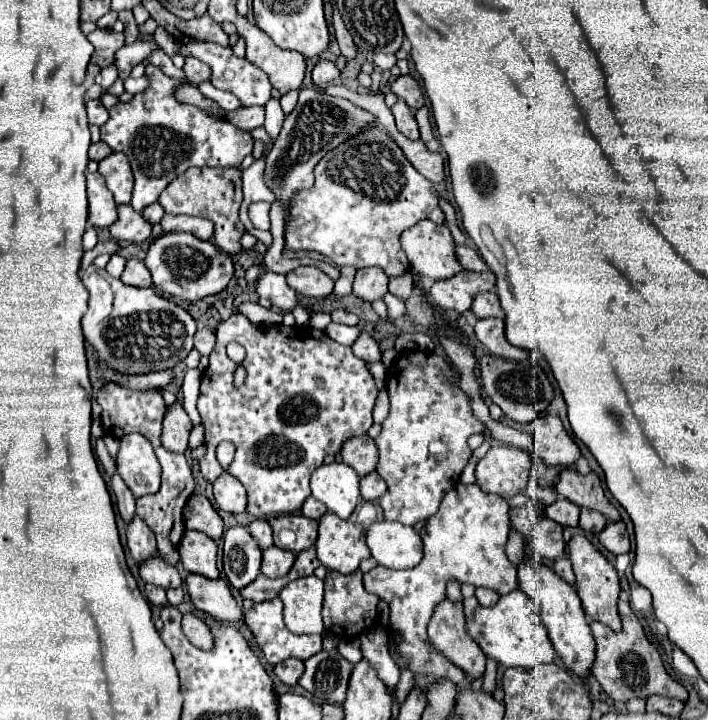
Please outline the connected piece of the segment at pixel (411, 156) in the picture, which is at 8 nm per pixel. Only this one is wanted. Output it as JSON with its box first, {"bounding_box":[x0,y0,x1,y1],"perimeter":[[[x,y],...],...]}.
{"bounding_box":[389,130,445,184],"perimeter":[[[393,130],[389,132],[391,138],[401,146],[403,154],[407,156],[407,160],[413,164],[413,168],[423,174],[427,180],[431,180],[433,184],[439,184],[445,178],[443,172],[443,158],[439,152],[429,152],[425,148],[425,144],[421,140],[407,140],[405,136],[401,136],[401,132]]]}

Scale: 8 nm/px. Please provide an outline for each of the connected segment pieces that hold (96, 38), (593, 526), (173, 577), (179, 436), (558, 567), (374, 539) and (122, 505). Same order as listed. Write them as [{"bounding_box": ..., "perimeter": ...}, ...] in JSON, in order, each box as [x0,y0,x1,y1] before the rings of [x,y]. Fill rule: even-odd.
[{"bounding_box":[87,28,125,64],"perimeter":[[[111,28],[95,30],[87,38],[95,46],[95,52],[93,52],[91,60],[109,60],[109,64],[113,64],[115,52],[125,44],[125,34],[123,32],[121,34],[113,32]]]},{"bounding_box":[579,508,607,534],"perimeter":[[[581,508],[581,518],[579,518],[579,528],[589,530],[593,534],[599,534],[607,526],[607,518],[601,516],[599,512],[593,512],[589,508]]]},{"bounding_box":[139,552,181,588],"perimeter":[[[157,552],[153,558],[147,558],[145,562],[139,564],[139,576],[143,582],[151,582],[163,588],[177,588],[181,586],[181,576],[175,566],[165,562],[165,558]]]},{"bounding_box":[161,402,191,452],"perimeter":[[[181,402],[173,404],[163,420],[163,434],[161,434],[161,442],[167,450],[171,452],[185,452],[187,450],[187,440],[191,434],[191,420],[187,416],[187,412],[183,410]]]},{"bounding_box":[555,558,575,584],"perimeter":[[[557,558],[555,560],[555,572],[567,582],[567,584],[575,584],[575,574],[573,574],[573,570],[571,570],[571,562],[569,562],[569,558]]]},{"bounding_box":[367,522,423,570],"perimeter":[[[377,522],[367,530],[367,546],[377,564],[393,570],[413,568],[423,558],[423,542],[413,526],[401,522]]]},{"bounding_box":[111,472,135,524],"perimeter":[[[117,472],[111,478],[111,488],[115,492],[119,514],[125,520],[125,524],[129,524],[131,518],[135,516],[135,496],[133,496],[133,492],[127,488],[127,484],[123,482],[123,478]]]}]

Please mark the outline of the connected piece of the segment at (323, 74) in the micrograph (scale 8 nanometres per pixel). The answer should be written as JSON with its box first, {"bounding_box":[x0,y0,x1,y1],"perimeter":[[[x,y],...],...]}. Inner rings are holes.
{"bounding_box":[313,60,339,86],"perimeter":[[[321,60],[315,68],[313,68],[313,84],[315,86],[325,86],[329,84],[331,80],[339,78],[339,68],[333,64],[333,62],[327,62],[327,60]]]}

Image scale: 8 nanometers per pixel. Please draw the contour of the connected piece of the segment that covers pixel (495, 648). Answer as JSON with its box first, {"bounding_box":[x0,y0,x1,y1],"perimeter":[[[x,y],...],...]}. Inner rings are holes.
{"bounding_box":[465,588,555,668],"perimeter":[[[519,588],[501,596],[495,606],[477,606],[473,618],[465,620],[467,634],[481,646],[481,650],[503,666],[535,668],[541,664],[551,664],[555,660],[553,644],[541,622],[541,606],[531,602],[531,598]]]}

